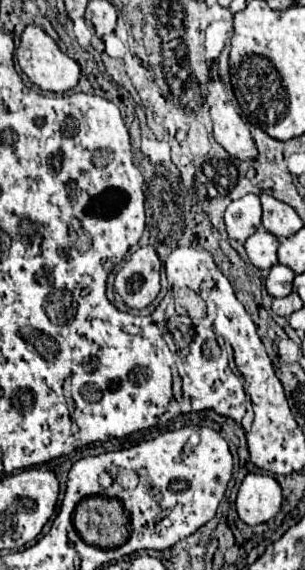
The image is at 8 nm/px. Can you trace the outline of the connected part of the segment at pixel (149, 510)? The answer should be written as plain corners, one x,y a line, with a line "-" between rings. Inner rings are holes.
189,425
189,427
177,429
177,431
167,431
151,441
139,443
139,445
129,449
105,452
101,455
79,459
68,472
67,487
63,501
61,501
61,507
69,509
69,505
77,505
81,499
85,499
89,495
115,497
125,505
125,509
129,509
131,515
141,515
141,549
163,551
163,549
173,547
181,539
193,535
199,527
203,527
207,521
211,521
215,517
217,507
225,497
225,489
227,489
229,479
231,479
231,471
233,471
233,455
229,451
227,441
211,427
197,429
195,425
-
119,469
135,469
141,475
141,481
133,491
127,491
121,487
117,489
117,483
113,483
111,487
99,485
101,471
115,477
115,473

